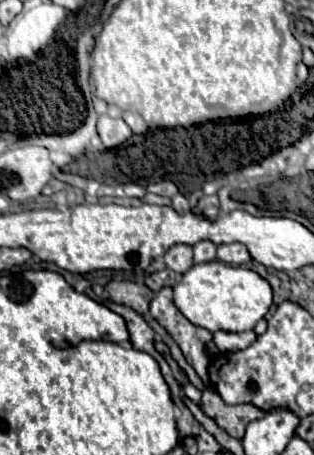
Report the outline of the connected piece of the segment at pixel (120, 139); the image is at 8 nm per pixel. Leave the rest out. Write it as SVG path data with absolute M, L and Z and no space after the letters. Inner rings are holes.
M107 115L99 117L97 131L99 131L99 137L107 149L113 149L113 147L125 143L133 135L133 131L129 129L129 125L123 119L113 119Z

